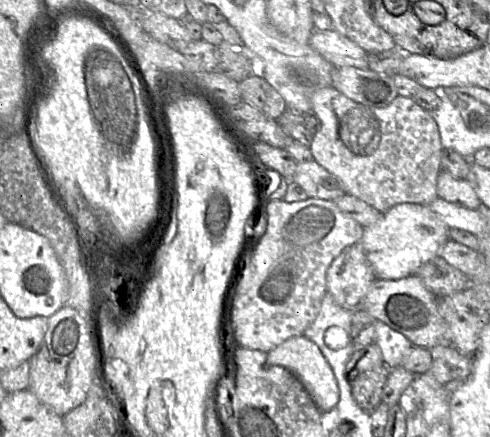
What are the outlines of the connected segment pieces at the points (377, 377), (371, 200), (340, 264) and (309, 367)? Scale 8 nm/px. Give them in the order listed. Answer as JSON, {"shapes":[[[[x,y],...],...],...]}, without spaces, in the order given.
{"shapes":[[[[383,365],[358,374],[350,381],[351,392],[356,403],[366,412],[372,412],[381,403],[382,392],[390,369]]],[[[326,87],[315,91],[310,96],[310,104],[311,111],[320,121],[320,129],[313,136],[310,146],[313,159],[323,168],[341,180],[346,194],[364,201],[381,213],[385,213],[393,206],[403,203],[429,205],[437,198],[437,179],[441,173],[441,156],[444,149],[441,144],[439,129],[436,121],[431,116],[430,112],[416,104],[413,98],[398,96],[388,106],[384,108],[376,108],[357,103],[337,91],[335,88]]],[[[361,242],[345,248],[326,272],[327,292],[342,308],[361,309],[361,303],[376,280]]],[[[304,335],[291,337],[267,352],[267,361],[291,371],[321,412],[331,410],[338,403],[339,387],[335,375],[317,345]]]]}

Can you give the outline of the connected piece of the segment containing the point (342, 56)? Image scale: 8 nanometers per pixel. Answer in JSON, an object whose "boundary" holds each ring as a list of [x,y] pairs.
{"boundary":[[[314,28],[308,44],[334,67],[369,69],[368,53],[335,30],[319,31]]]}

